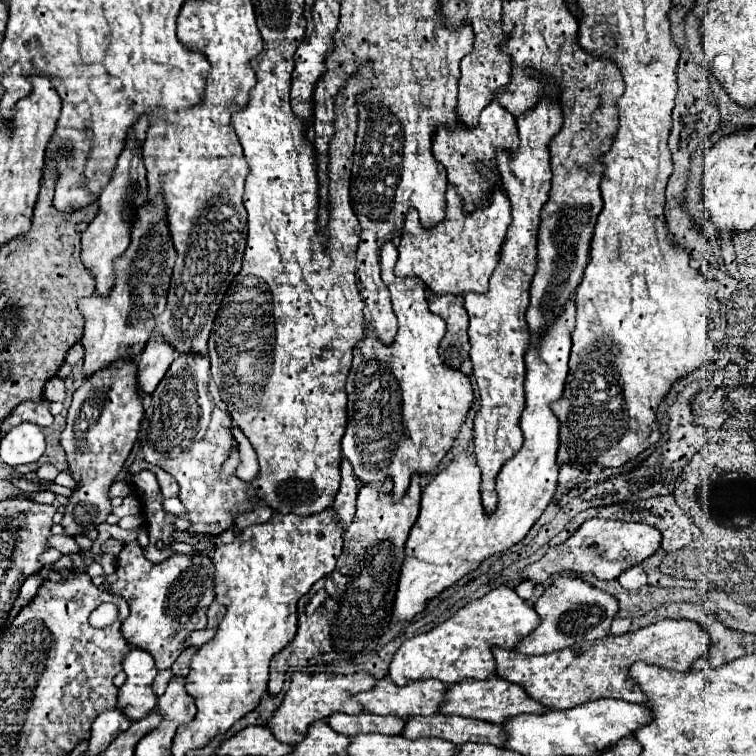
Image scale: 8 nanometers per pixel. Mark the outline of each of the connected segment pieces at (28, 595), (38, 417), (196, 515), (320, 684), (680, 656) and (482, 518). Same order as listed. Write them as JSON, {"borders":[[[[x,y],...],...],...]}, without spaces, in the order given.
{"borders":[[[[34,574],[34,576],[26,578],[26,582],[22,584],[20,594],[18,594],[18,598],[16,598],[16,602],[14,602],[12,610],[10,610],[10,616],[16,616],[16,614],[20,612],[20,608],[22,608],[22,606],[26,606],[26,604],[36,596],[38,586],[40,586],[40,584],[42,584],[42,578],[40,578],[38,574]]],[[[48,400],[42,402],[22,402],[14,412],[10,412],[10,416],[4,418],[2,422],[2,436],[6,436],[8,430],[12,430],[12,426],[18,426],[22,422],[34,422],[40,428],[46,428],[52,424],[52,414],[48,410]]],[[[182,354],[178,356],[166,376],[160,380],[158,388],[154,390],[154,396],[150,398],[150,410],[144,412],[138,440],[142,444],[142,458],[154,466],[164,468],[168,474],[176,478],[180,484],[180,502],[184,504],[190,522],[186,534],[204,534],[204,536],[218,536],[224,530],[234,526],[234,520],[238,514],[248,512],[256,504],[256,492],[248,482],[242,482],[238,476],[226,478],[222,470],[222,462],[226,462],[230,450],[234,450],[236,440],[230,432],[231,418],[226,411],[222,411],[212,404],[212,396],[208,392],[208,380],[210,380],[210,360],[208,356],[198,354]]],[[[294,672],[292,682],[290,682],[290,690],[288,690],[282,706],[276,710],[276,714],[268,722],[268,726],[280,742],[294,746],[294,744],[302,742],[308,726],[316,720],[324,720],[336,712],[344,712],[344,714],[364,712],[364,708],[358,702],[354,702],[354,694],[364,692],[364,690],[372,690],[374,686],[376,686],[376,680],[368,672],[358,672],[358,674],[348,674],[348,676]]],[[[660,620],[636,632],[622,636],[604,636],[602,640],[582,642],[562,652],[546,656],[526,656],[516,650],[492,648],[496,658],[496,676],[520,684],[534,700],[546,708],[568,710],[600,698],[618,698],[634,704],[646,704],[646,694],[630,678],[630,666],[638,660],[658,664],[670,670],[688,672],[696,658],[706,656],[710,650],[710,636],[698,622],[692,620]]],[[[570,298],[564,312],[542,336],[540,346],[528,348],[526,352],[526,408],[520,418],[524,444],[518,454],[502,466],[496,478],[496,492],[500,498],[496,512],[492,516],[484,514],[480,500],[480,468],[474,454],[470,452],[460,454],[426,486],[418,520],[414,522],[406,540],[406,558],[402,562],[402,574],[398,576],[398,594],[394,598],[394,620],[412,620],[418,612],[424,610],[428,600],[440,596],[446,588],[454,586],[466,574],[474,572],[484,560],[522,542],[528,530],[550,504],[556,490],[556,452],[560,446],[560,426],[558,418],[550,410],[550,402],[558,400],[564,392],[574,316],[574,298]]]]}

